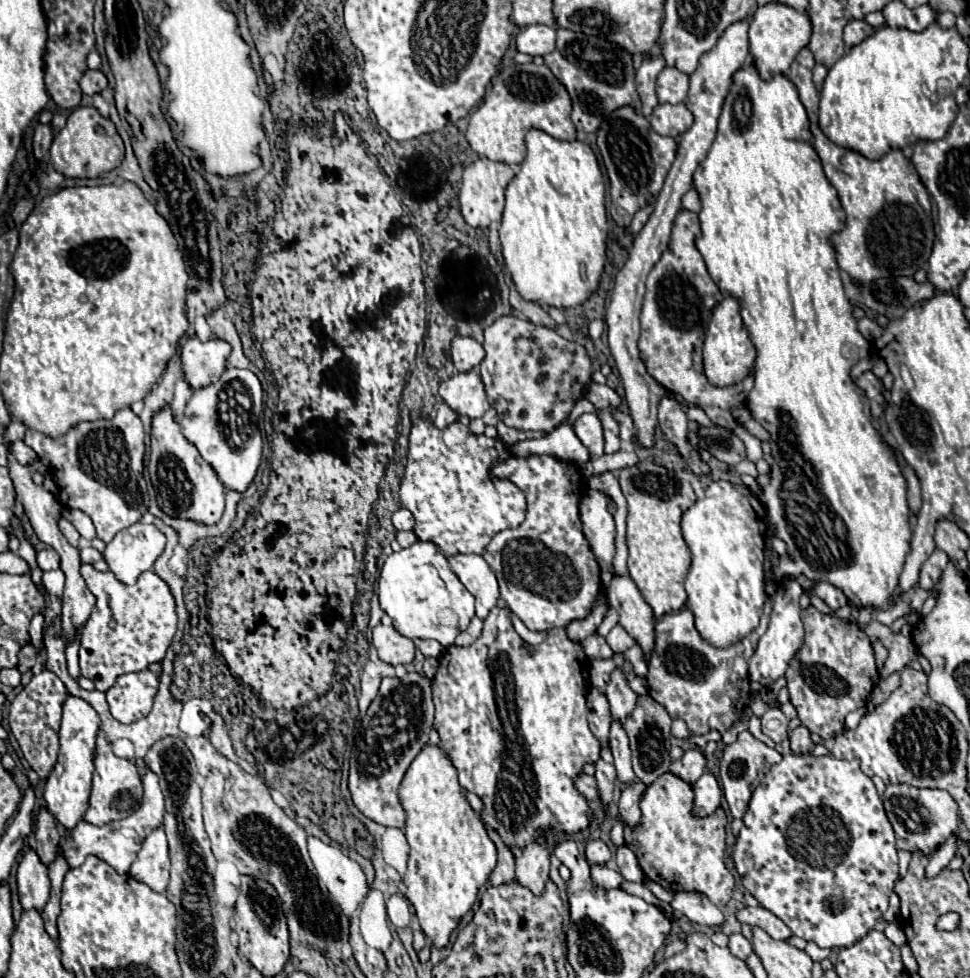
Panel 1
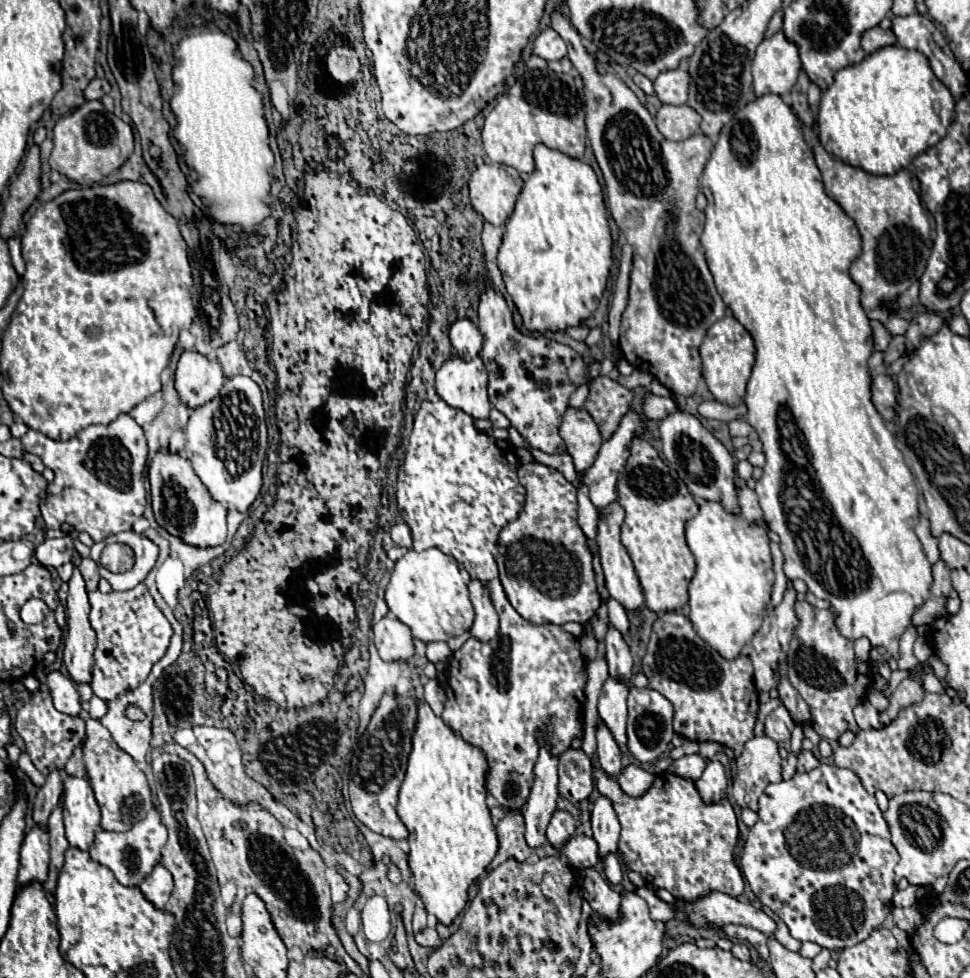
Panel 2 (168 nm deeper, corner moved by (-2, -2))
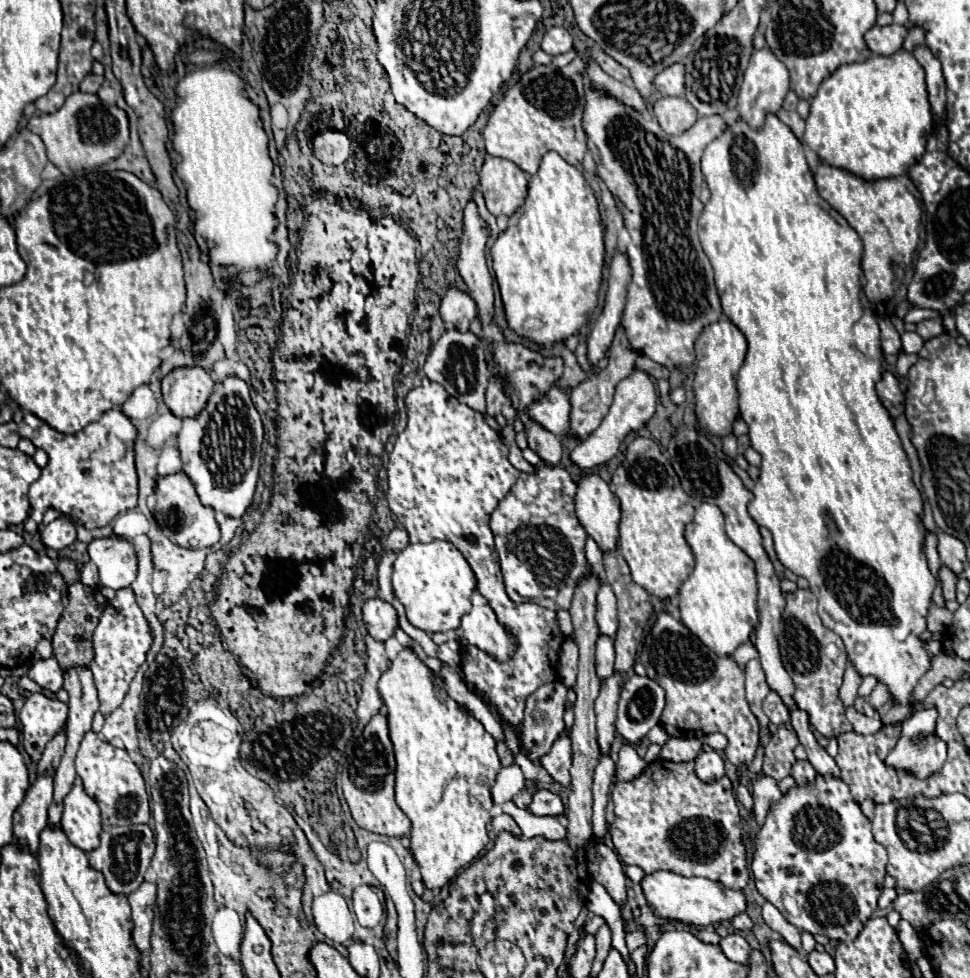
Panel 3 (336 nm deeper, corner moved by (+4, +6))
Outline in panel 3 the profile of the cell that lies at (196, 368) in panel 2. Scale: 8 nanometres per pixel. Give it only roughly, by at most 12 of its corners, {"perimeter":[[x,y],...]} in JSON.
{"perimeter":[[202,367],[162,379],[166,407],[196,417],[214,391]]}

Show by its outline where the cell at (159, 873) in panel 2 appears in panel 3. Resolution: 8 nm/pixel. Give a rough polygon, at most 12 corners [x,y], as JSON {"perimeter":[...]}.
{"perimeter":[[156,883],[128,895],[140,961],[150,953]]}

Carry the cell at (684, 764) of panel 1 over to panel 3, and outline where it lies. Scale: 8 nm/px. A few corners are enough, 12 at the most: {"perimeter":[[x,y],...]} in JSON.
{"perimeter":[[670,737],[662,759],[692,761],[702,749],[696,737]]}

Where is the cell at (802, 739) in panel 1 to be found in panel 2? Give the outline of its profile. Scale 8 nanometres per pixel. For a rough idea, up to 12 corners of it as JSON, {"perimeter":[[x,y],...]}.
{"perimeter":[[812,751],[798,753],[798,771],[810,771],[820,765]]}

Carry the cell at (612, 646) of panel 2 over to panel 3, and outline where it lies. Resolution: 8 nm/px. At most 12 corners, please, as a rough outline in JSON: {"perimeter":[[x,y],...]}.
{"perimeter":[[604,583],[598,591],[596,621],[600,633],[618,629],[616,595]]}

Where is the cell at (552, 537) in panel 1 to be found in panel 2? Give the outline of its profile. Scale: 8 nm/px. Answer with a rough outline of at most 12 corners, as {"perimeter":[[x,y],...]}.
{"perimeter":[[518,467],[526,505],[500,531],[510,605],[534,625],[600,607],[576,487]]}

